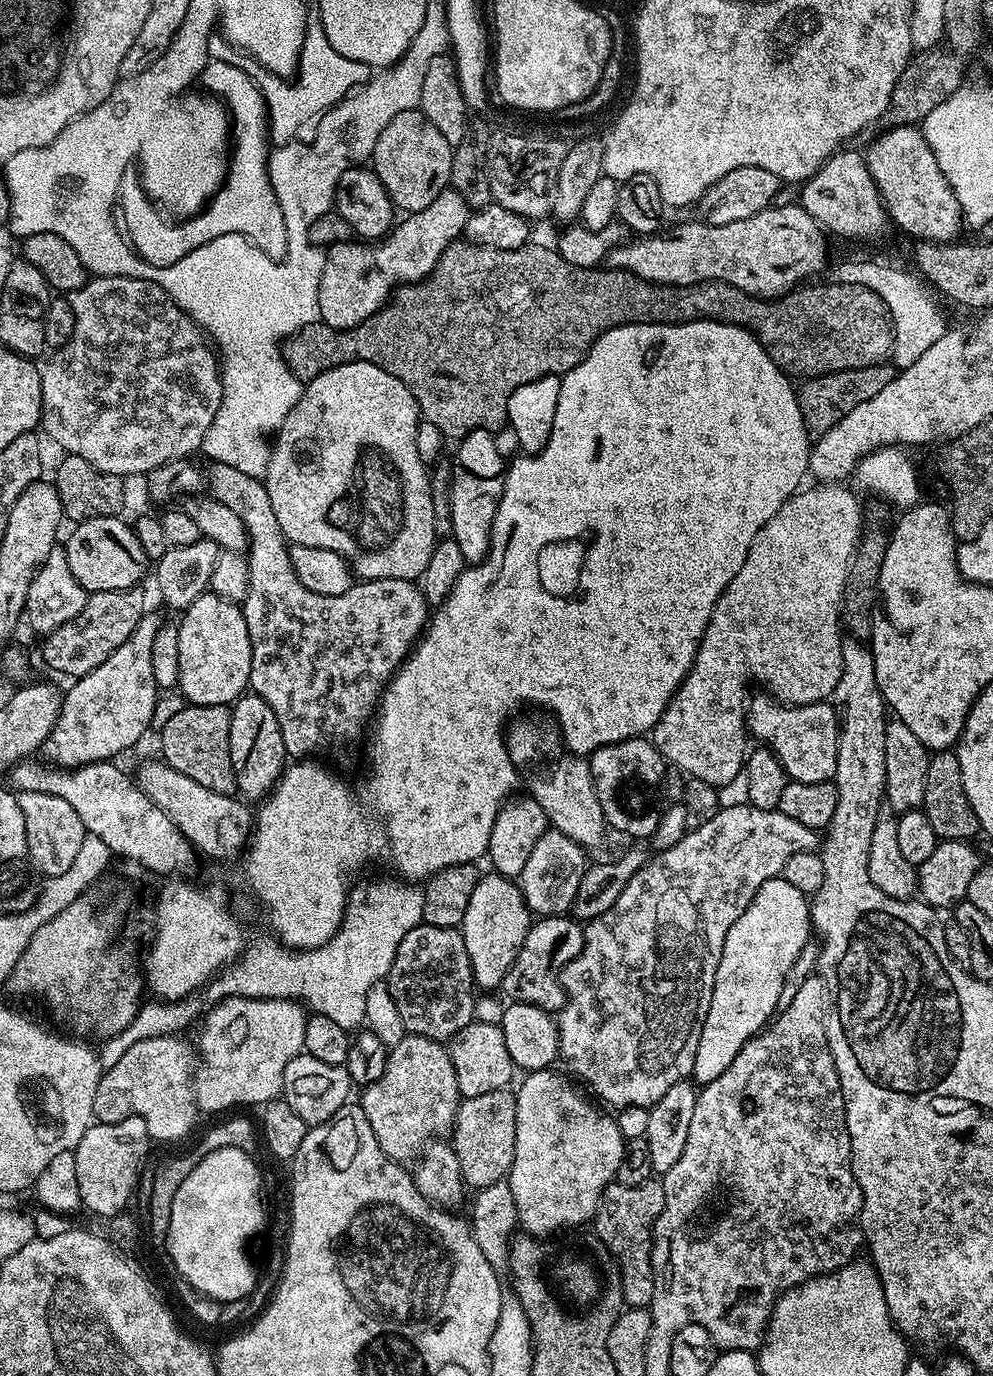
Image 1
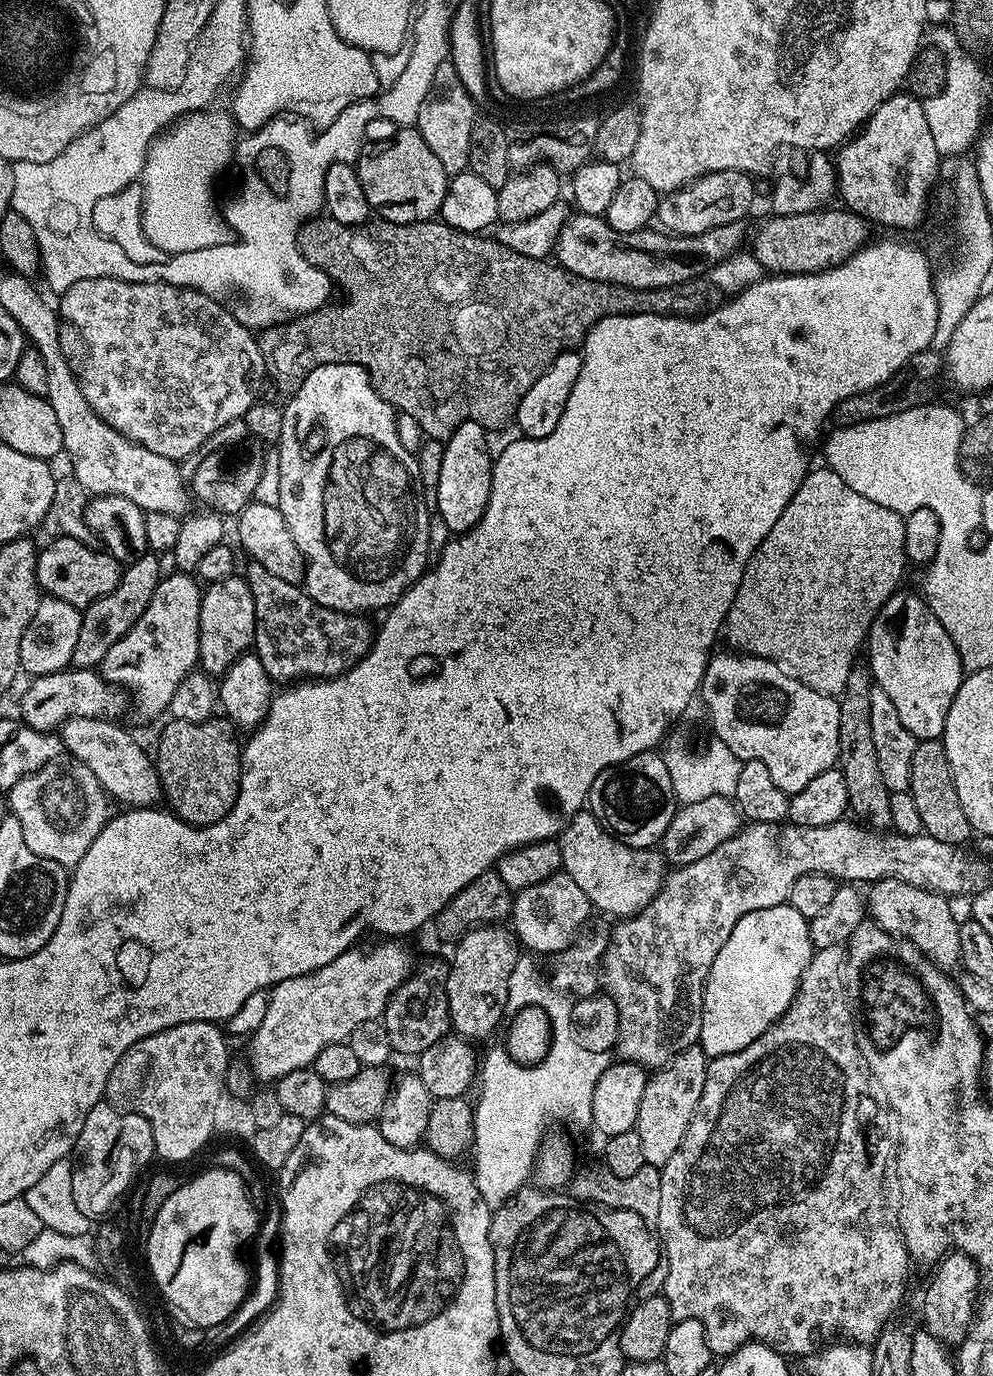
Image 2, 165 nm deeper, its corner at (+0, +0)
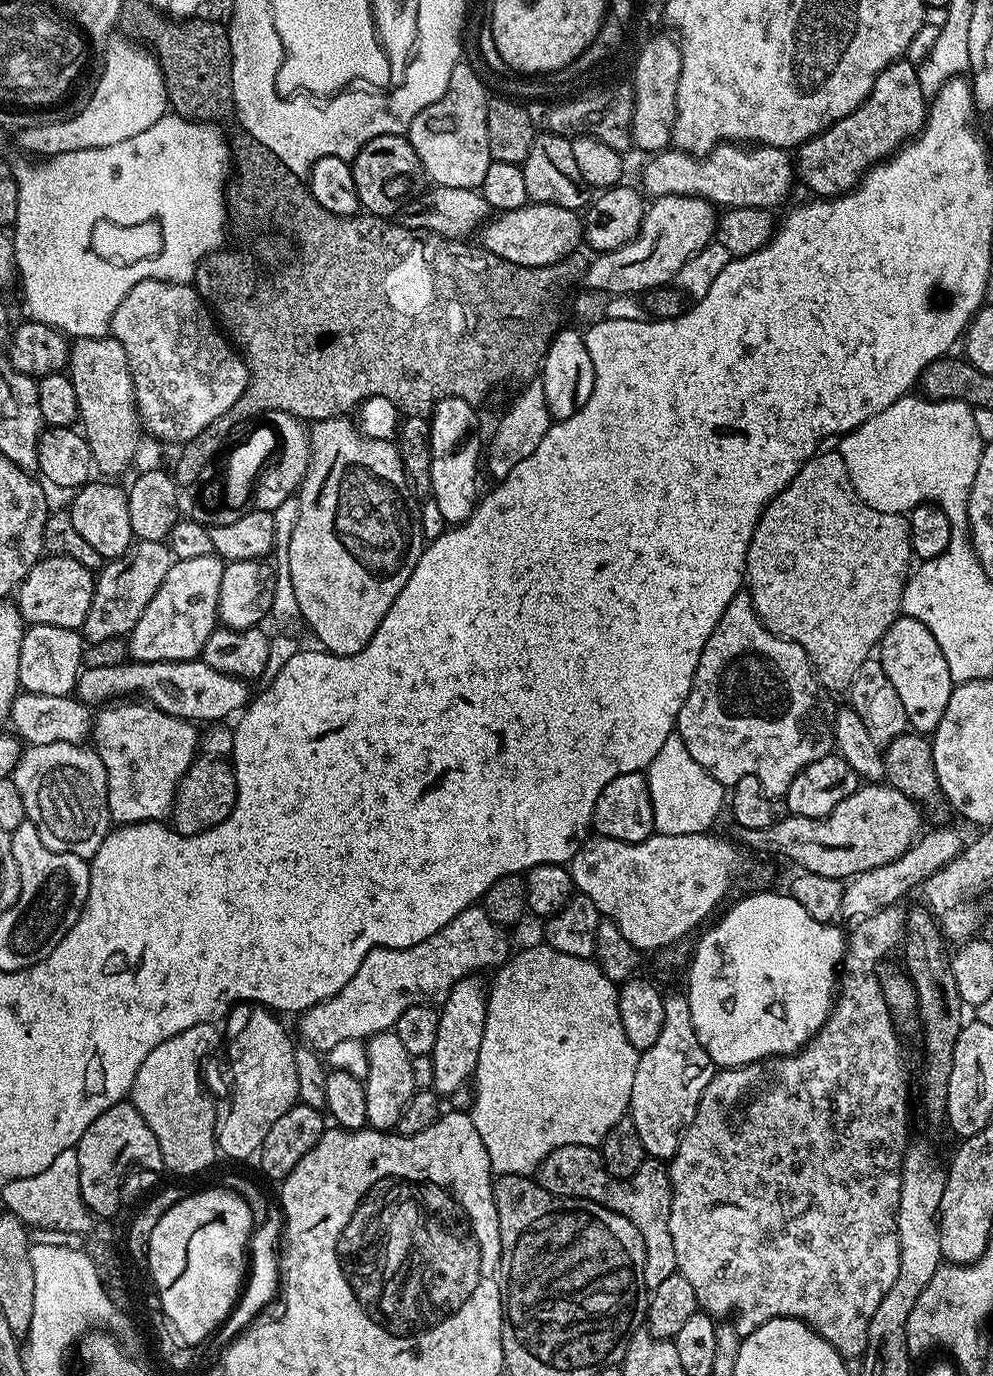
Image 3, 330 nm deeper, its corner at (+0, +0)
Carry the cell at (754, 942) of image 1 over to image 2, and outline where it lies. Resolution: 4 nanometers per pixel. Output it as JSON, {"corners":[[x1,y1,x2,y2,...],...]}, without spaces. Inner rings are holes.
{"corners":[[787,903,754,910,741,918,734,930,730,930,730,938,726,938,726,946,718,950,718,958,714,958,714,966,710,966,704,987,698,1046,705,1056,725,1056,750,1046,754,1038,761,1036,790,1007,814,951,808,923,807,918]]}

